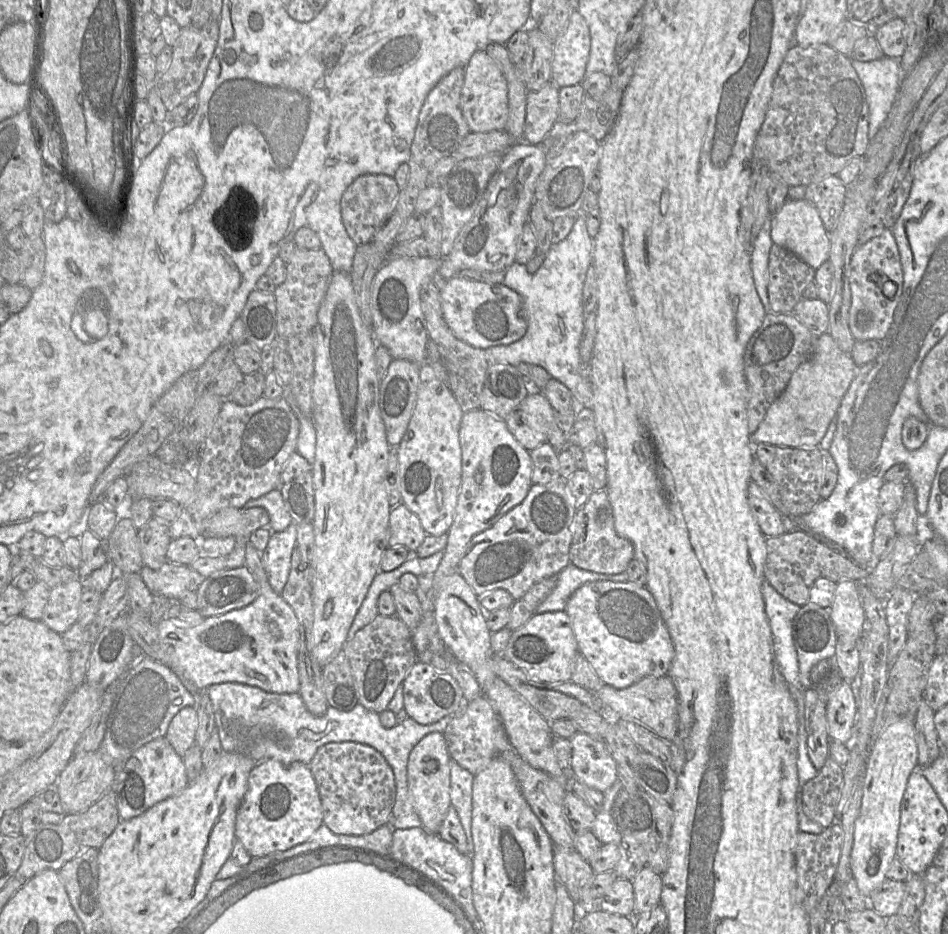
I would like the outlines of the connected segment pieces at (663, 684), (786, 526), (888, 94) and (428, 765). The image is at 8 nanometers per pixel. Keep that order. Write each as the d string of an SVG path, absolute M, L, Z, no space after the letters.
M669 676L663 677L644 677L633 685L617 689L610 685L604 684L595 696L604 707L600 712L602 714L613 714L616 719L638 720L653 730L657 735L667 741L675 741L678 735L678 694Z
M752 480L748 484L748 504L754 519L766 538L777 537L791 531L794 528L794 521L798 519L784 517L767 498L760 486Z
M882 57L878 60L851 61L867 97L869 107L868 137L874 138L887 118L903 77L901 58Z
M432 732L424 736L411 750L407 765L408 787L422 828L437 834L444 817L451 807L450 754L444 734Z

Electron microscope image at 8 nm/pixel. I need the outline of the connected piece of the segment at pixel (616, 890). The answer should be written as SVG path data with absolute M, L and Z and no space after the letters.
M616 879L599 901L599 910L621 916L633 916L634 892L632 881Z

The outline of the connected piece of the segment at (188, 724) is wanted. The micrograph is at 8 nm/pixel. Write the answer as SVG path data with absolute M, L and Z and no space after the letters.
M195 706L184 707L171 720L165 737L179 756L183 757L196 744L197 728L198 714Z

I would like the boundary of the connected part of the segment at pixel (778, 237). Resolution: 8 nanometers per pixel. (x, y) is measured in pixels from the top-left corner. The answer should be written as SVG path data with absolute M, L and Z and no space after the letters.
M788 199L782 209L772 216L771 239L773 243L794 253L814 270L829 260L829 233L824 227L816 207L806 199Z

